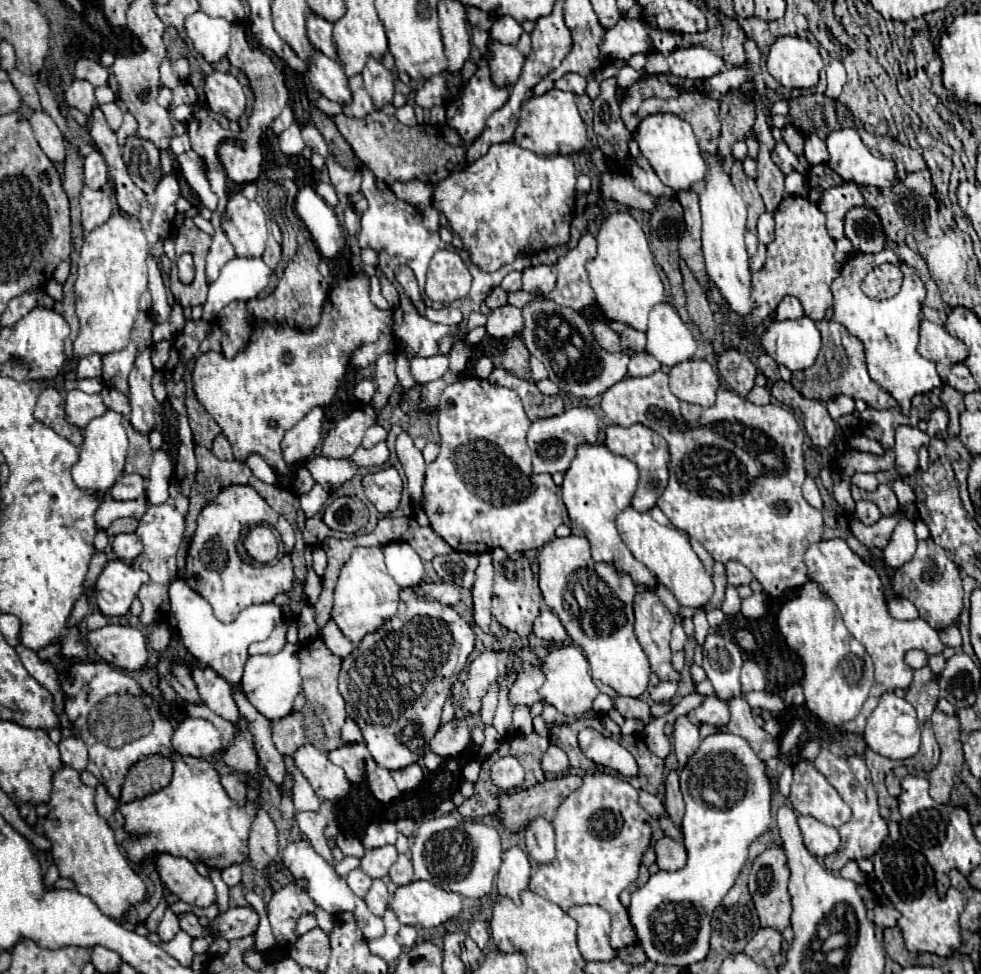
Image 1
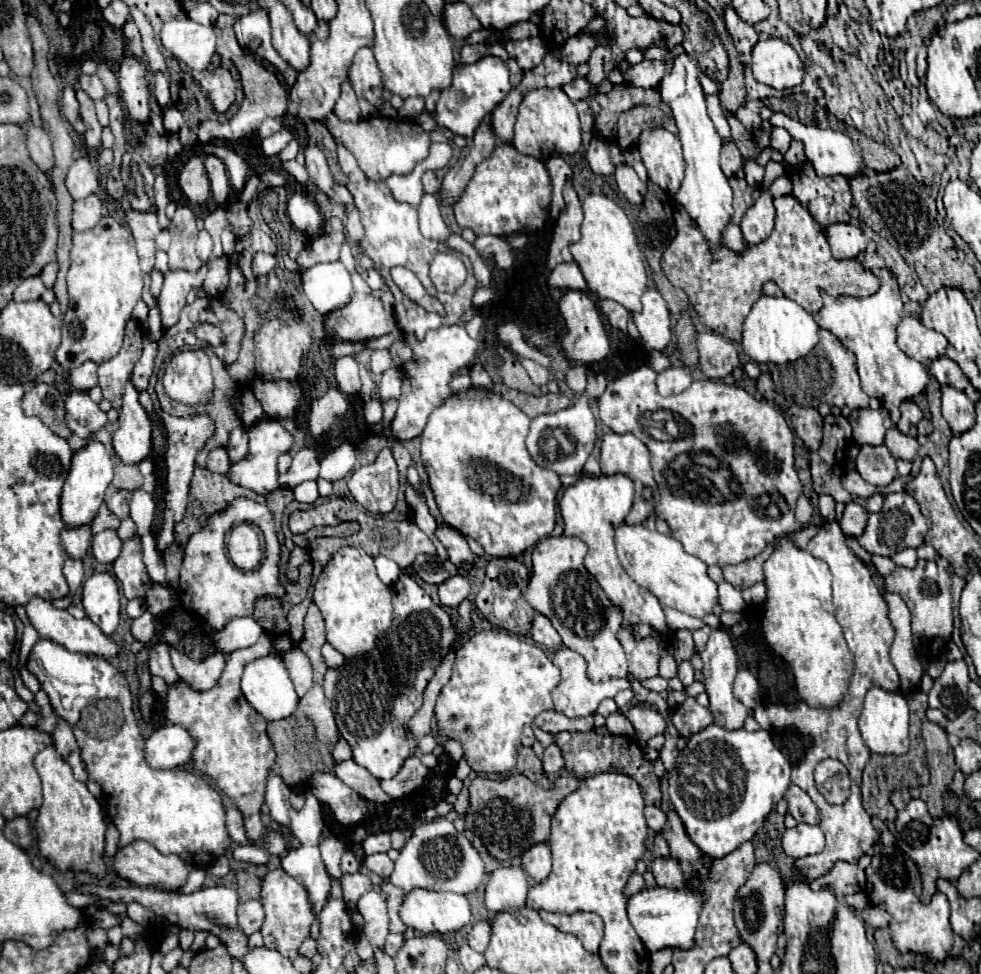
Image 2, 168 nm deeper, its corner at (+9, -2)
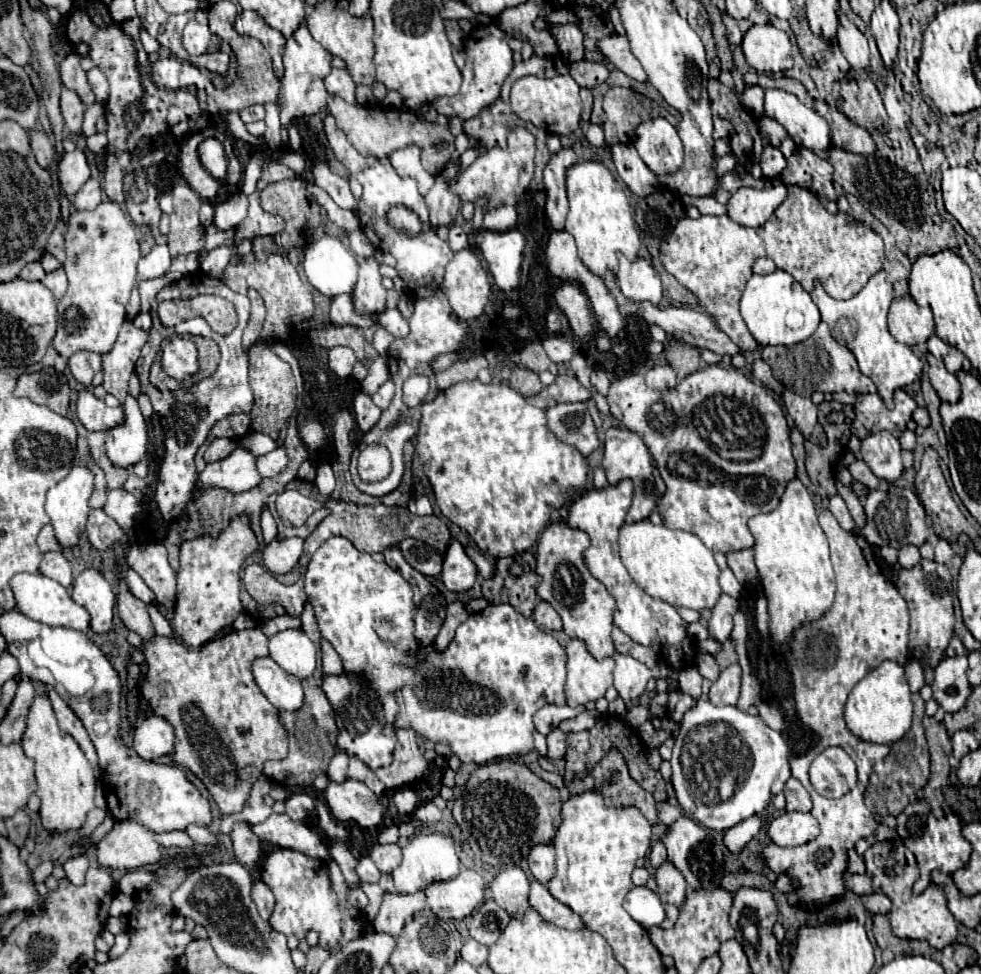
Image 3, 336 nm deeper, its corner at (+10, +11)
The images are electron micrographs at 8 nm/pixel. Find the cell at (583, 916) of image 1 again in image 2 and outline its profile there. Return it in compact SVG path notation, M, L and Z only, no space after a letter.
M538 910L540 918L560 932L574 934L588 952L598 952L600 940L604 936L604 922L596 914L586 914L586 912L576 912L576 914L552 914L546 910Z

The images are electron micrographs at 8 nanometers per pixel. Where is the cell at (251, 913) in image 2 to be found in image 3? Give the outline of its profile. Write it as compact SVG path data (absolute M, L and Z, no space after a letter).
M255 881L253 889L251 889L251 897L255 899L255 905L257 905L261 919L269 919L273 907L275 907L275 897L273 897L271 889L263 881Z

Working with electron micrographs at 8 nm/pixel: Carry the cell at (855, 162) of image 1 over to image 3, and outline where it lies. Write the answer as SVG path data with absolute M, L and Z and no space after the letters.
M765 91L765 115L777 119L797 145L817 155L827 155L827 151L833 147L829 123L815 109L803 105L787 91Z

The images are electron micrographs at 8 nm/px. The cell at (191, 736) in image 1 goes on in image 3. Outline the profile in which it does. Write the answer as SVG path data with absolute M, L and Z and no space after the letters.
M153 715L147 717L137 729L135 729L135 741L133 749L139 757L155 761L159 757L171 755L175 749L175 731L167 719Z

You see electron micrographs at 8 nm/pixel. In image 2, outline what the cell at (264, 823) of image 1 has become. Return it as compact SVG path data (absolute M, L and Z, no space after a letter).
M262 634L254 646L234 650L228 656L220 680L210 690L200 692L194 690L188 682L178 680L176 684L168 686L168 694L164 700L166 720L186 728L188 734L194 738L194 752L192 752L194 768L210 776L216 782L218 790L224 792L230 798L230 802L240 810L244 818L246 836L250 842L264 836L260 806L264 804L266 778L276 762L276 752L266 732L268 720L248 704L238 684L244 666L256 658L266 656L268 650L270 650L270 636Z

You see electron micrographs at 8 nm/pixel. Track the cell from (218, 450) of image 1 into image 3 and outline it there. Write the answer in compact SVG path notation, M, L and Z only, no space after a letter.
M213 439L211 445L207 447L203 459L205 459L207 463L213 463L213 461L219 461L219 459L225 459L235 447L237 447L237 443L231 441L231 439Z

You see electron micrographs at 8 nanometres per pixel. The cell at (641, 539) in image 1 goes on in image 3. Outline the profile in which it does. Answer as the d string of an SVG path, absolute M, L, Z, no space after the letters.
M645 519L625 523L619 529L619 549L629 575L651 597L667 601L673 607L689 607L695 611L715 607L721 595L719 567L713 553L697 535L681 529L669 529L665 525L653 525Z

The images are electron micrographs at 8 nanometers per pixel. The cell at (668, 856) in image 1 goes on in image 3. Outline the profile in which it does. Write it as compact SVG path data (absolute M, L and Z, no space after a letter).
M665 861L657 869L655 879L657 879L659 893L661 893L661 897L667 903L673 903L673 905L681 905L683 903L685 893L687 893L687 881L683 879L681 871L671 861Z

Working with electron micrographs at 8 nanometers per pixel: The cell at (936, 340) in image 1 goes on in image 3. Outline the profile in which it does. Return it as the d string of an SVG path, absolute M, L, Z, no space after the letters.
M911 297L895 299L889 309L891 335L909 347L925 343L935 333L935 321L929 307L919 307Z

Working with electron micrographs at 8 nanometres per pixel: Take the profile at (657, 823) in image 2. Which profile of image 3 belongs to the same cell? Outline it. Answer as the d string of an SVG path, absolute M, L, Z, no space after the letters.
M661 801L661 803L657 803L657 817L659 817L661 823L671 825L675 819L681 817L681 813L679 813L679 809L675 809L673 805L669 805L667 801Z

